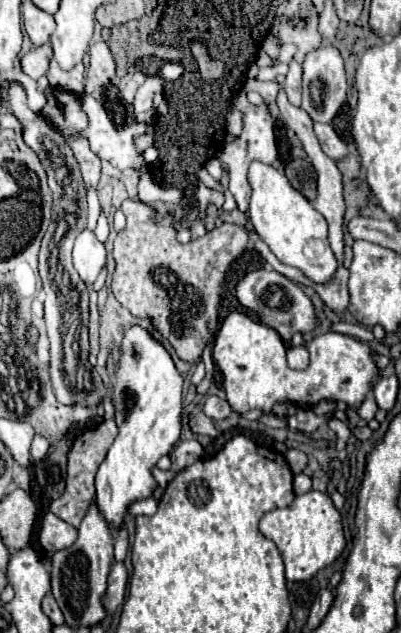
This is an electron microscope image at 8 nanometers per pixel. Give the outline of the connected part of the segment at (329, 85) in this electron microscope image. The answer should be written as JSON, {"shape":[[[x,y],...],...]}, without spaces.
{"shape":[[[324,45],[312,53],[306,55],[304,63],[304,95],[302,95],[302,109],[310,115],[312,121],[316,123],[332,123],[336,113],[340,111],[342,103],[346,101],[346,73],[344,73],[344,63],[336,47]]]}

